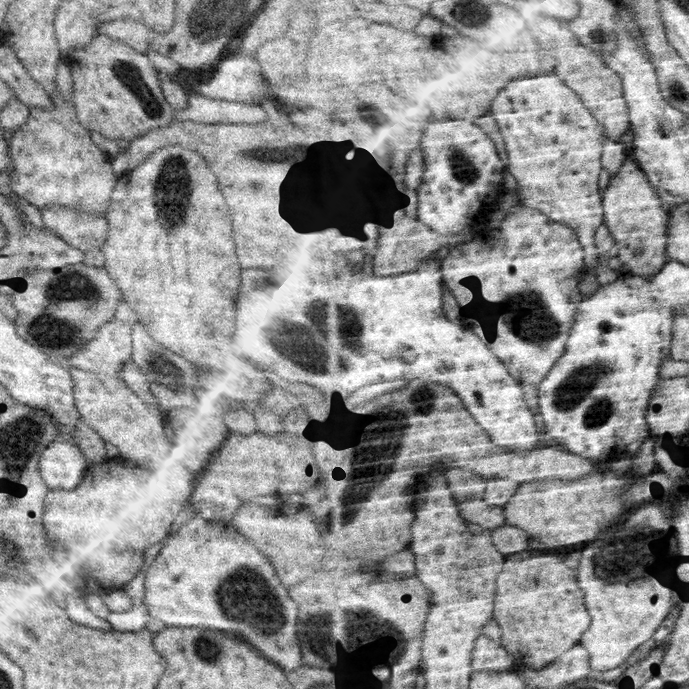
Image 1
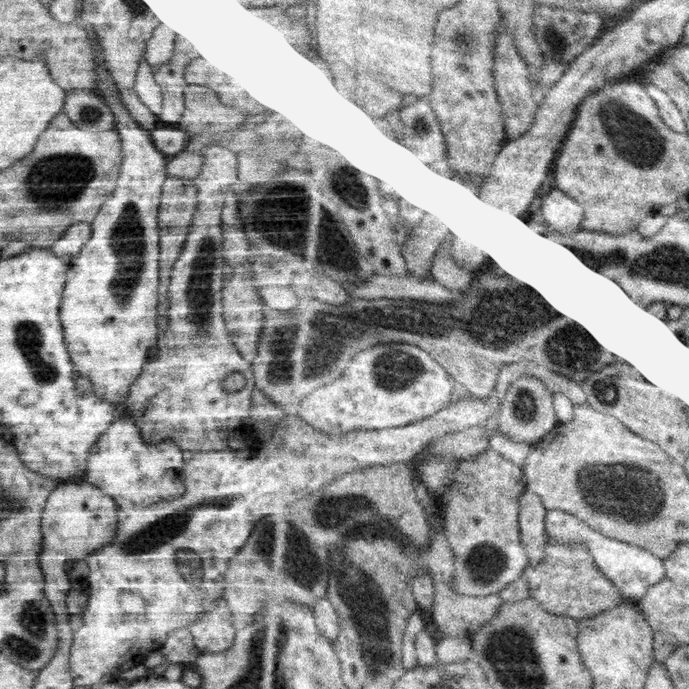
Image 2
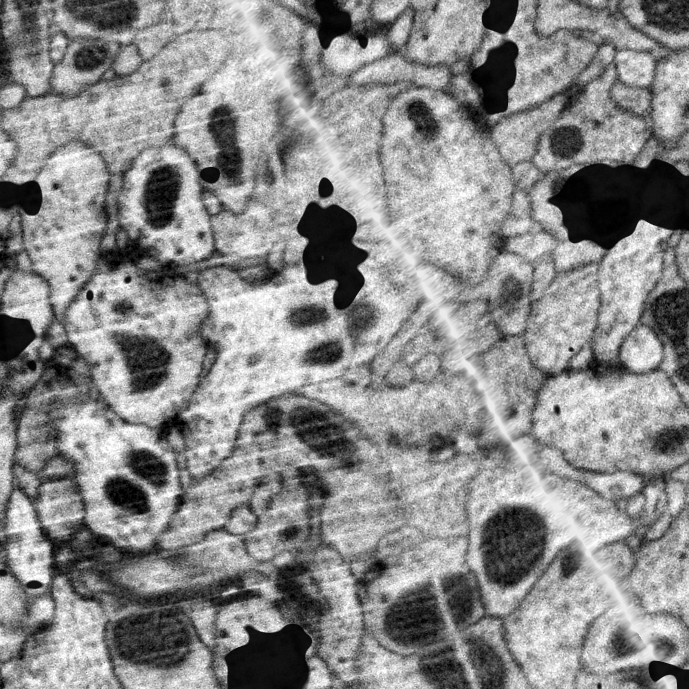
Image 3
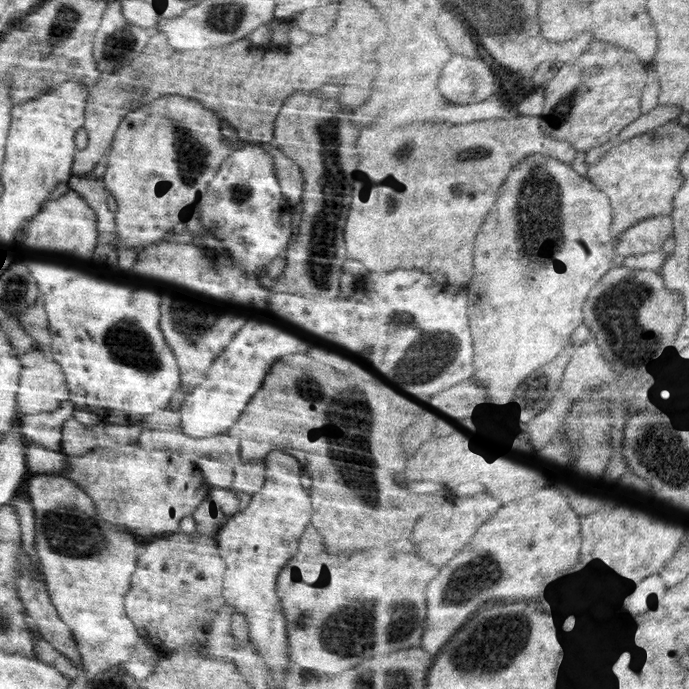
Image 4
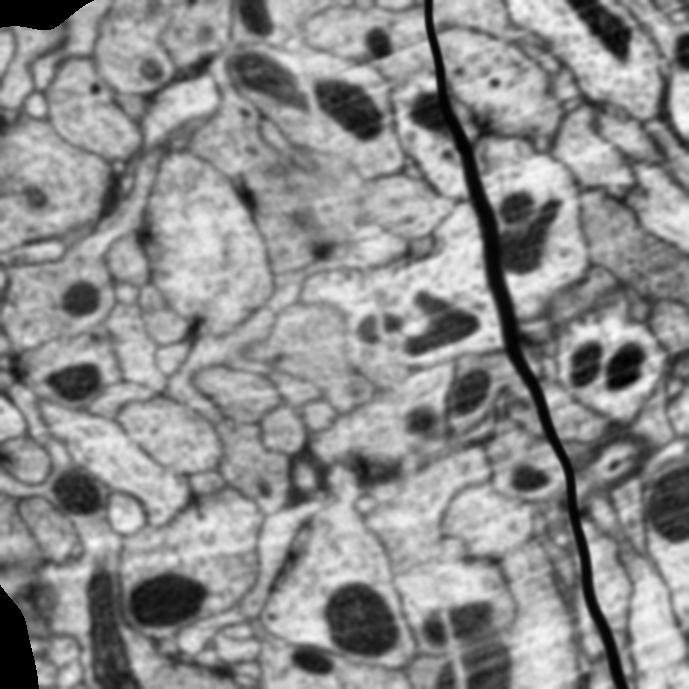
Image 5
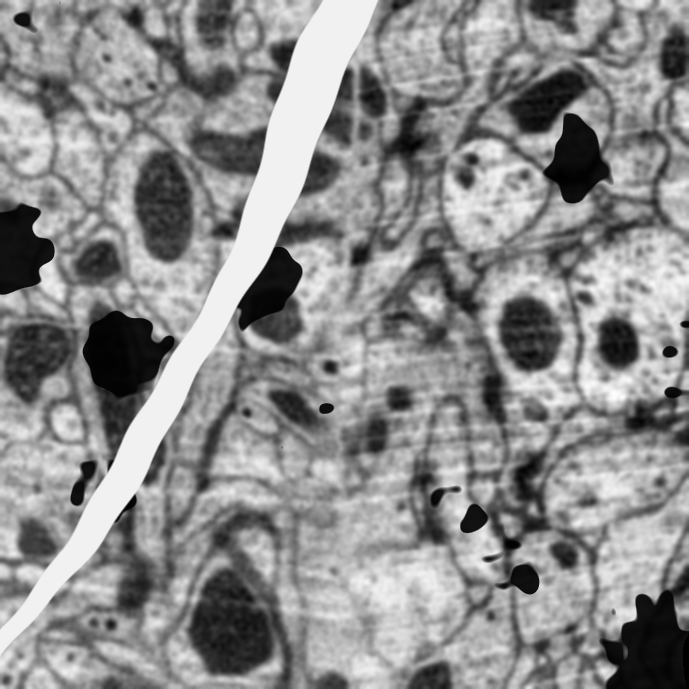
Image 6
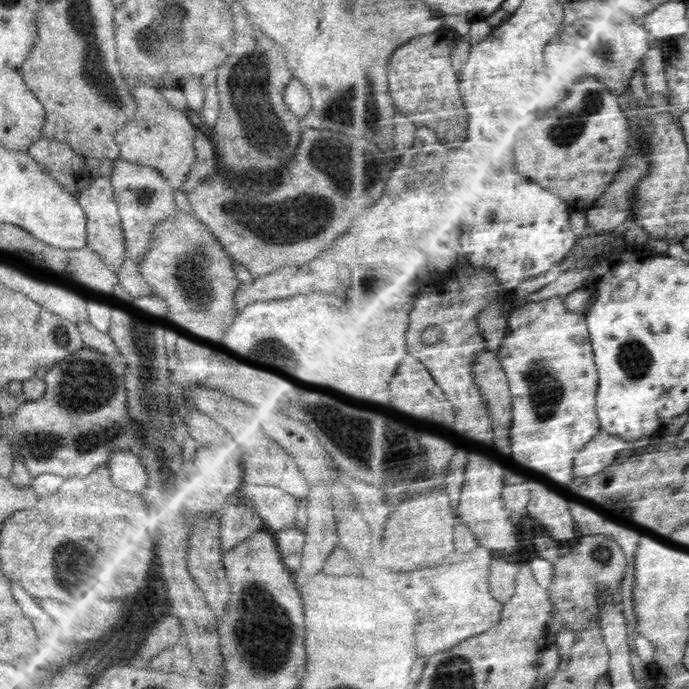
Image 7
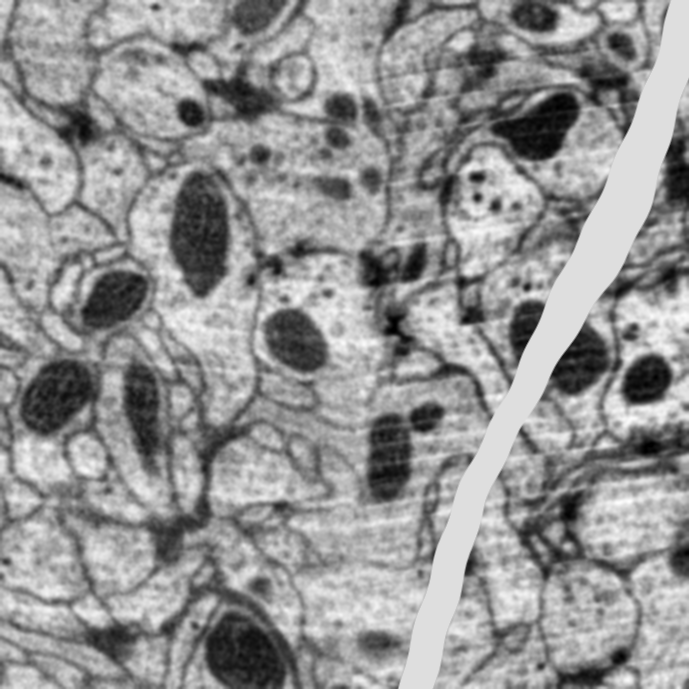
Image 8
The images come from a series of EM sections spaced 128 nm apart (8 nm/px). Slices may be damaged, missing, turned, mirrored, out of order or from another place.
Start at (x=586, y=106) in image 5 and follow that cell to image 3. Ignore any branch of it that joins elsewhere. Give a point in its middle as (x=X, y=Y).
(x=24, y=312)

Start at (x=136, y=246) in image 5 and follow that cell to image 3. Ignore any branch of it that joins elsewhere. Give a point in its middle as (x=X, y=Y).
(x=515, y=138)

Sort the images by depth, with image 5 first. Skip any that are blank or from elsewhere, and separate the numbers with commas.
5, 3, 1, 4, 8, 6, 7, 2

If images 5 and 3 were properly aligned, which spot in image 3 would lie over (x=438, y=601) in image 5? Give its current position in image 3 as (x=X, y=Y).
(x=437, y=579)

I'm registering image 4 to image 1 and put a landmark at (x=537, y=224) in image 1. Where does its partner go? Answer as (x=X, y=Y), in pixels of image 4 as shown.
(x=173, y=243)

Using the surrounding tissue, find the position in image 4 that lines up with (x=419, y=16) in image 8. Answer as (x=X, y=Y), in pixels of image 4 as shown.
(x=324, y=26)

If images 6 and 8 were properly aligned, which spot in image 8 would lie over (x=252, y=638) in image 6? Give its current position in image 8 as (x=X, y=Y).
(x=262, y=661)

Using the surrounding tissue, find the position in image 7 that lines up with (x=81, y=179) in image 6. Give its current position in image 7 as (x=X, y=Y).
(x=108, y=245)

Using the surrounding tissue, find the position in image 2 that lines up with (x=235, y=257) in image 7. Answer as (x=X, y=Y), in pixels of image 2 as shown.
(x=402, y=485)

